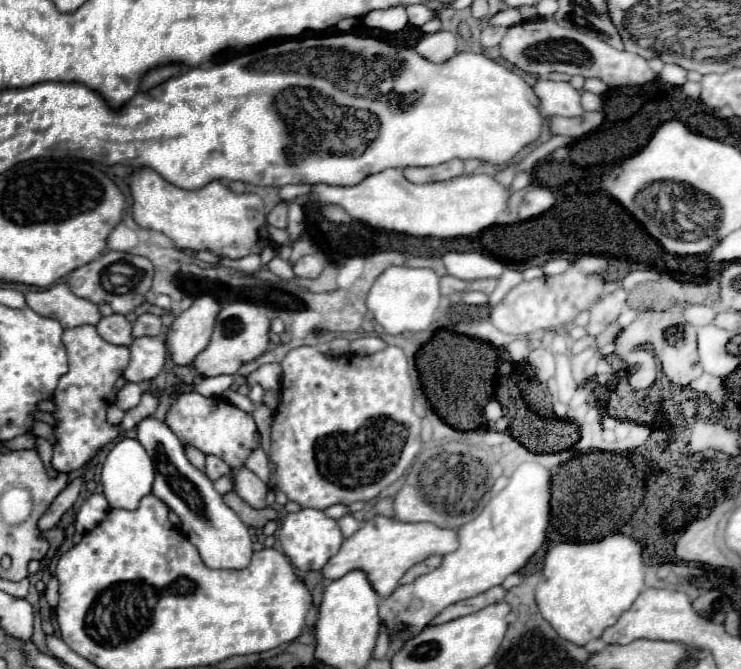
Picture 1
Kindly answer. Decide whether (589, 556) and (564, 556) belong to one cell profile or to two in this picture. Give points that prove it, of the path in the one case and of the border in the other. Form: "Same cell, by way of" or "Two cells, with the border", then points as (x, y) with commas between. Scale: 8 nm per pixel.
Same cell, by way of (576, 557)

